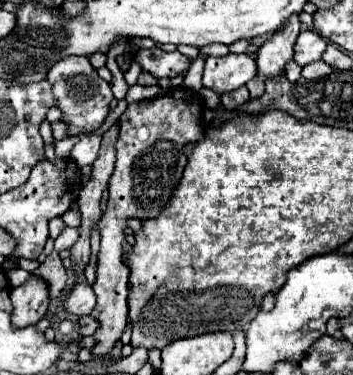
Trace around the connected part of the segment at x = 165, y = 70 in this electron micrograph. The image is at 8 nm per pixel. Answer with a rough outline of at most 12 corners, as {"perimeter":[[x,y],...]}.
{"perimeter":[[158,47],[138,51],[142,69],[156,79],[190,67],[186,55]]}

